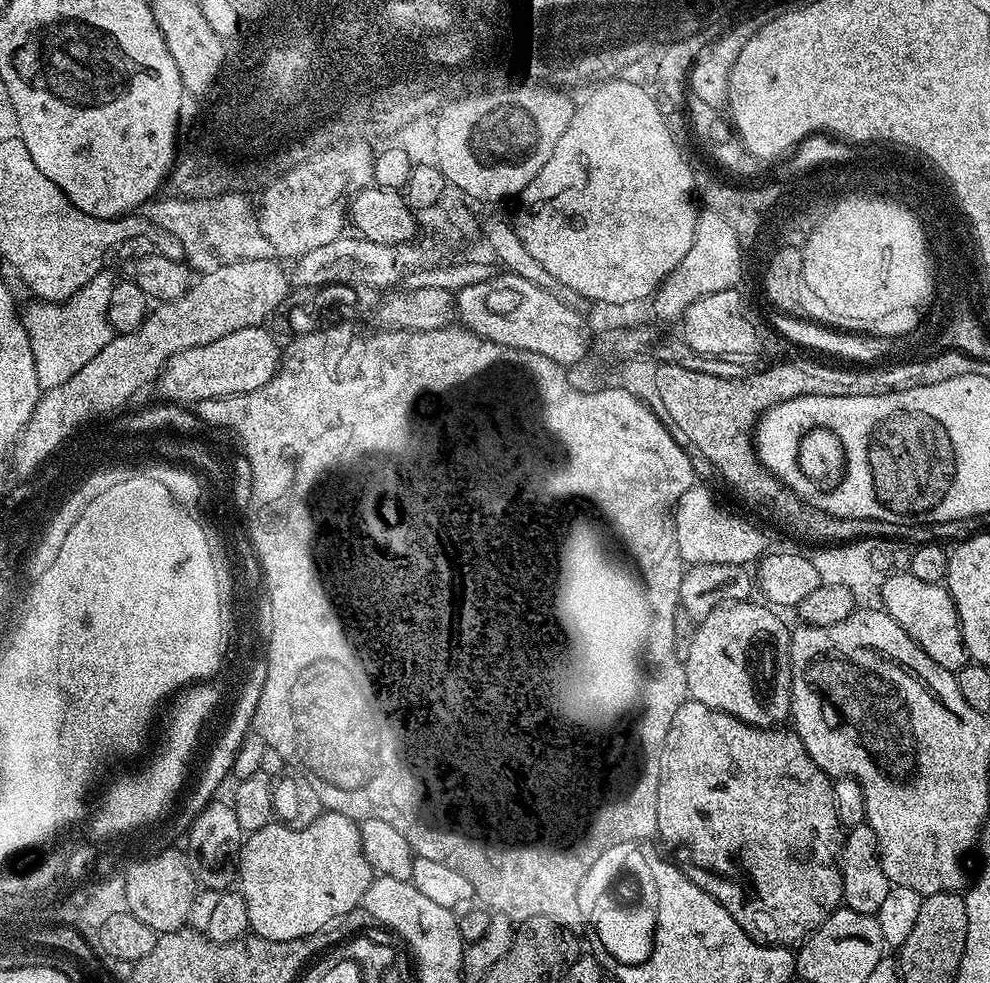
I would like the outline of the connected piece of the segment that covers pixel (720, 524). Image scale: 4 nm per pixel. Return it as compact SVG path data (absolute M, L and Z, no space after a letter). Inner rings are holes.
M693 486L682 494L676 503L676 537L678 554L685 565L694 564L743 564L751 565L765 555L764 536L748 520L732 512L719 512L716 500L708 488Z

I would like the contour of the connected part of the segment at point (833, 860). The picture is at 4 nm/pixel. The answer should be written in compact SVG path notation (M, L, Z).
M691 698L678 706L674 714L674 722L670 722L670 730L666 730L666 742L662 746L660 759L660 777L658 778L658 822L656 823L656 836L659 843L670 853L671 859L677 868L680 868L695 882L706 894L710 894L722 905L729 914L736 919L738 926L746 930L752 940L760 944L773 946L796 946L808 939L808 935L830 913L841 907L844 899L842 890L842 874L840 873L840 846L844 842L846 829L838 818L838 810L834 806L833 777L822 771L810 758L802 738L794 730L783 732L783 727L755 728L752 724L742 722L725 712L714 710L702 702Z

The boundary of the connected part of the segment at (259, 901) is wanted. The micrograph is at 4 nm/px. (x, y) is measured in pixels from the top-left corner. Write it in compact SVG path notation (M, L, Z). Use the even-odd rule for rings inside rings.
M321 811L310 826L294 828L283 822L262 826L262 830L247 833L238 861L238 891L246 898L250 913L249 929L267 940L293 940L314 934L334 923L350 910L361 907L374 873L366 854L362 854L362 838L357 821L337 812Z

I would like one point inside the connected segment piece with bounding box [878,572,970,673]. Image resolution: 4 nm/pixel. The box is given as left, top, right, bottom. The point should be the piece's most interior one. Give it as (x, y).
(925, 610)

